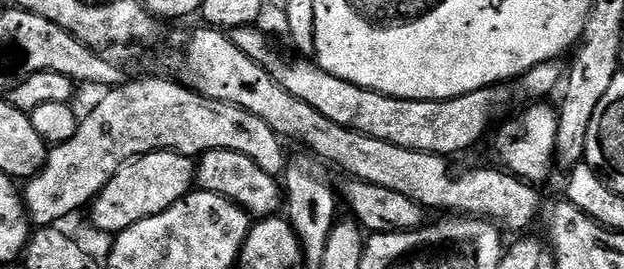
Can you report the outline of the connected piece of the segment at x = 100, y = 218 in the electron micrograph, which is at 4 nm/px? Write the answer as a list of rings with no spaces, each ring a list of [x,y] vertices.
[[[157,150],[154,154],[144,154],[120,166],[113,179],[97,194],[88,207],[87,215],[97,230],[108,236],[116,236],[122,230],[155,216],[180,198],[184,198],[195,186],[195,162],[188,154],[176,154],[174,150]]]

